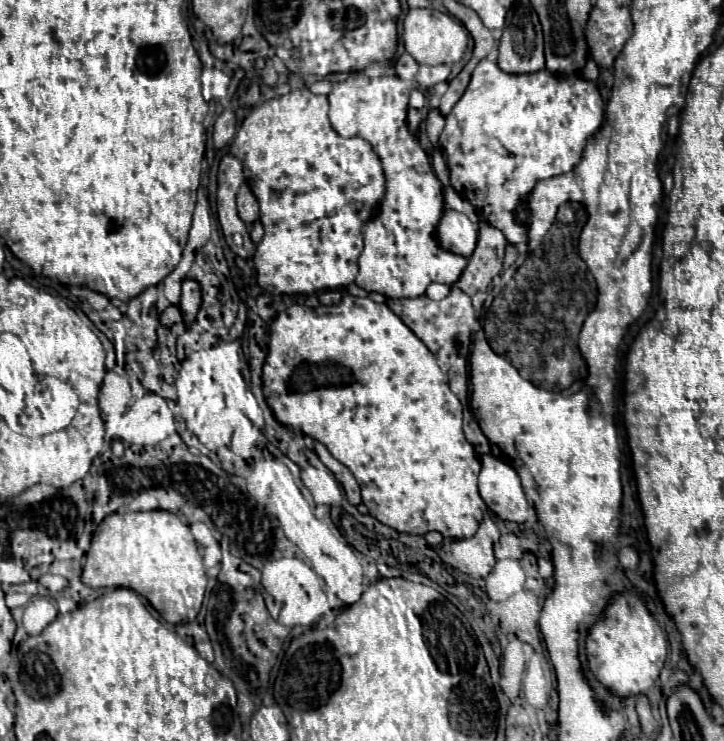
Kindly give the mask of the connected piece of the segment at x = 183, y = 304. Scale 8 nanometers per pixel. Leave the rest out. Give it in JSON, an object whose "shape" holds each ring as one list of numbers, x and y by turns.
{"shape":[[182,280,182,298,180,298,180,308,184,310,188,322,196,318,196,312,202,302,202,288,194,280]]}

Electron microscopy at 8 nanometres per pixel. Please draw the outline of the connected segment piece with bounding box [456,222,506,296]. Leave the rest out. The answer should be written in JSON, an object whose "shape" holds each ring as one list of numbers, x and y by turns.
{"shape":[[480,222,476,250,470,256,466,270,460,274,456,286,462,292,466,292,468,296,474,296,480,290,484,292,488,288,490,280,502,268,504,248,506,248,504,234,498,232,496,228,488,226,486,222]]}

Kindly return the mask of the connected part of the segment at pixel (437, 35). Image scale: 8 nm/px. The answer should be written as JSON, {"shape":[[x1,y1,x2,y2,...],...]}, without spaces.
{"shape":[[432,8,410,10,404,18,400,38,402,38,404,50,420,66,438,66,438,64,452,66,452,64,462,60,462,54,464,54,466,44,468,44,468,36,466,36,464,28,456,20,452,20,450,16,446,16,442,12,436,12]]}

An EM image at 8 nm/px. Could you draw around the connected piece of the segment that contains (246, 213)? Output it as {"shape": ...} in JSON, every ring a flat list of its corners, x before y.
{"shape":[[242,184,242,188,238,190,236,194,236,210,240,214,240,218,246,222,246,224,252,224,258,220,260,212,258,212,258,204,256,204,256,198,252,196,252,192,248,190,246,184]]}

